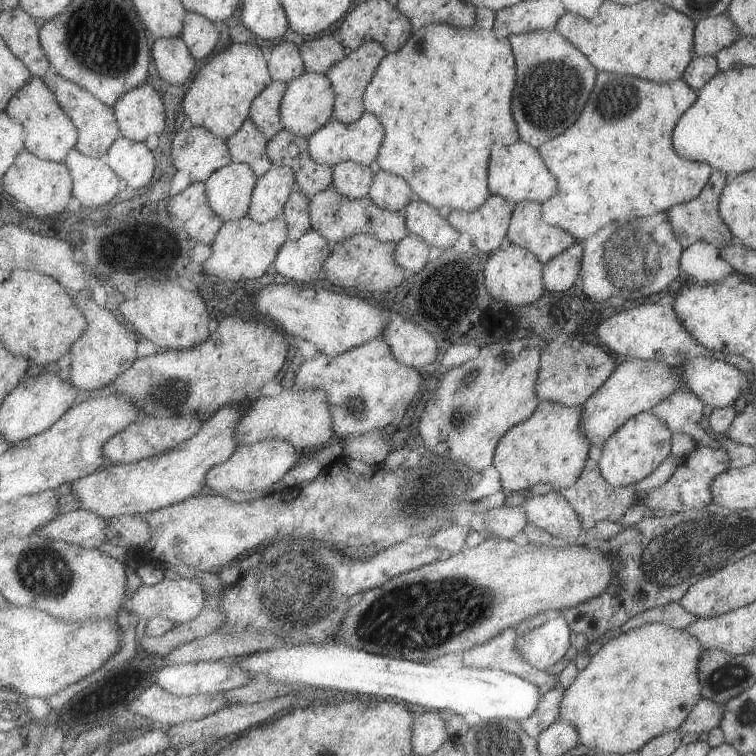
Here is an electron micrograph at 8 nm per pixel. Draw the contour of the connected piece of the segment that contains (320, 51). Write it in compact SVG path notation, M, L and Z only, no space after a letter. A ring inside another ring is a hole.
M323 35L315 40L306 41L300 49L306 62L306 72L321 74L327 74L331 67L344 61L349 52L333 35Z

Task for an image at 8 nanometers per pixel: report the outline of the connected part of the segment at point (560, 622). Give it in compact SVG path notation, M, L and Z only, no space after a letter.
M562 616L548 619L538 628L525 630L522 636L516 636L515 648L520 659L537 670L547 670L563 658L569 648L570 632Z

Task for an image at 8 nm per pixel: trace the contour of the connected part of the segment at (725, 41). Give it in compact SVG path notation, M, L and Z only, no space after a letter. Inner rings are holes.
M725 12L713 18L703 18L694 23L693 54L714 56L718 50L731 46L740 35L741 32Z

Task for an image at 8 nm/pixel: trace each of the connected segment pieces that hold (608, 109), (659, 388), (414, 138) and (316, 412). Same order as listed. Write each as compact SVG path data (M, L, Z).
M597 72L581 118L567 128L563 136L555 136L539 148L541 160L553 178L556 178L555 194L540 204L543 222L564 230L573 236L575 243L582 243L606 223L624 222L626 219L651 216L659 211L666 212L671 206L697 198L712 168L702 162L681 158L671 142L671 133L677 119L696 98L696 92L682 78L659 84L632 76Z
M627 359L617 365L612 373L599 385L599 388L583 402L581 406L581 418L579 418L579 426L581 432L585 431L585 438L589 440L589 444L605 444L610 434L613 434L628 418L635 416L643 411L649 411L655 404L665 400L679 386L679 378L675 374L672 365L667 366L663 362L656 360L635 360Z
M431 23L419 27L417 30L412 30L406 44L401 49L386 55L387 58L383 58L383 62L379 62L379 70L375 69L375 78L371 77L362 94L364 112L379 116L386 130L385 138L383 138L383 148L378 150L378 157L376 158L380 170L406 179L410 183L413 197L433 208L439 209L442 206L447 206L450 209L463 212L477 210L490 195L486 170L493 144L510 145L518 140L517 128L515 128L515 122L513 122L511 110L509 110L511 108L511 93L514 87L514 75L516 74L514 56L509 41L507 38L495 38L493 29L481 30L479 27L462 29L445 23Z
M297 386L286 388L274 397L261 397L249 404L243 418L235 430L239 445L257 444L263 440L281 439L290 442L305 454L307 449L317 450L338 440L333 430L333 412L329 408L329 398L323 389L301 390Z

